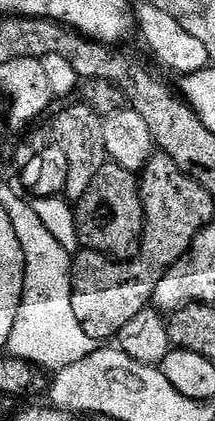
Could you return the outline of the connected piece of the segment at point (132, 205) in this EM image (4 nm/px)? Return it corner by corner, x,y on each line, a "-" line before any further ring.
115,163
104,164
74,210
79,244
85,250
113,259
131,258
139,250
144,240
144,204
135,172

